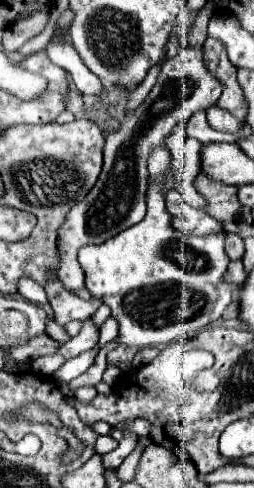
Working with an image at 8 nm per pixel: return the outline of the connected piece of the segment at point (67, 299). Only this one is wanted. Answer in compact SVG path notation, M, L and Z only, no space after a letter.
M53 278L51 282L45 284L45 292L49 298L49 304L55 312L55 322L65 326L71 320L83 320L91 314L97 312L97 308L103 304L101 298L91 296L89 300L81 300L73 294L69 294L59 278Z

